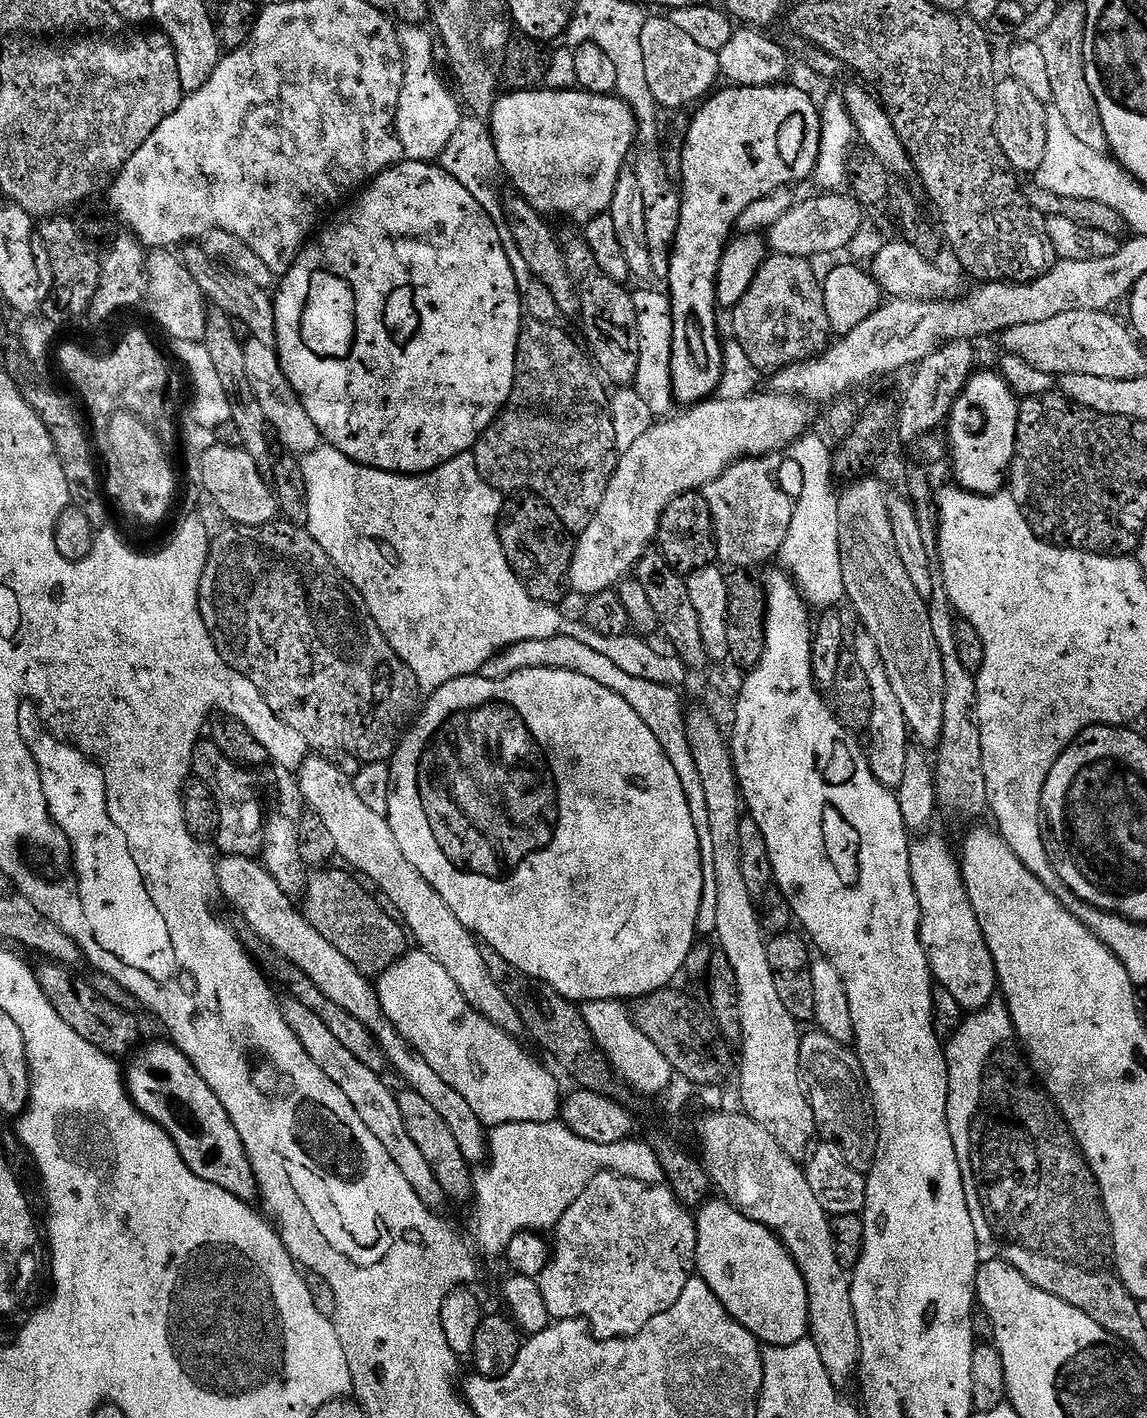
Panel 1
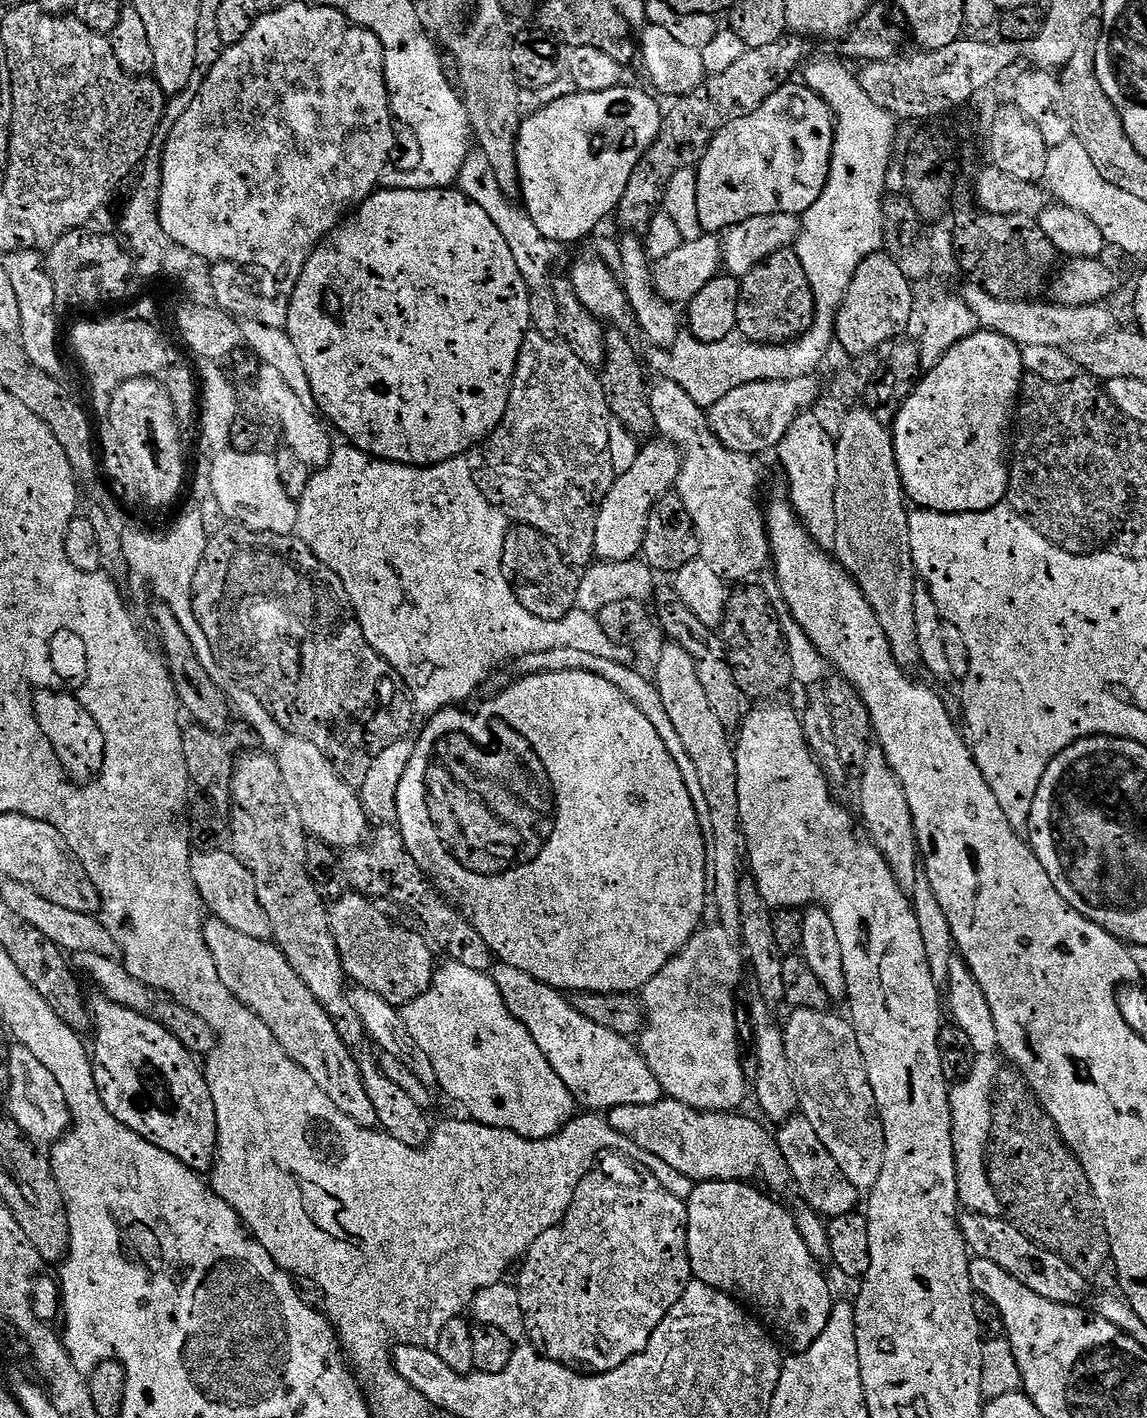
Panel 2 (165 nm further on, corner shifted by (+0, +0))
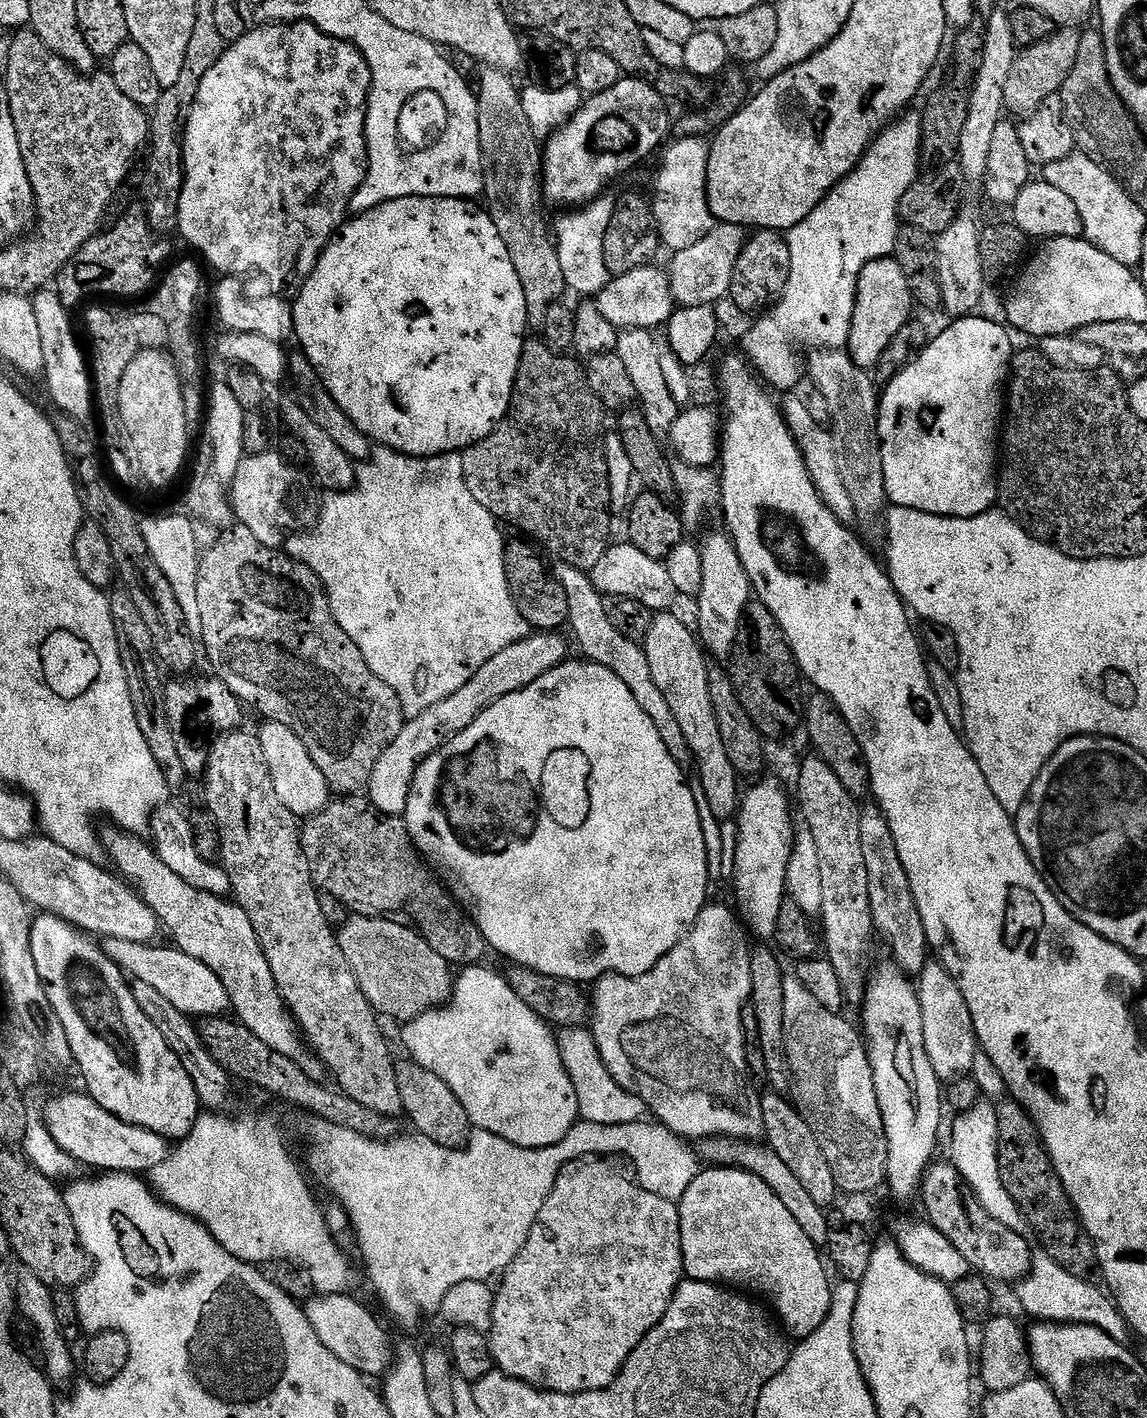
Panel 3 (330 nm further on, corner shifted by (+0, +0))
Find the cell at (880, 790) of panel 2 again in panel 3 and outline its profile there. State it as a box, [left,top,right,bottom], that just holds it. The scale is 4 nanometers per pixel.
[860,807,930,974]

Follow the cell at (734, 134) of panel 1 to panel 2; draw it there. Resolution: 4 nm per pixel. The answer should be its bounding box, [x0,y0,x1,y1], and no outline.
[696,83,834,234]

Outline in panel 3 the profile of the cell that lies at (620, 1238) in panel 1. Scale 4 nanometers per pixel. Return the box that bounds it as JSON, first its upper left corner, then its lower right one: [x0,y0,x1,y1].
[490,1162,685,1394]

